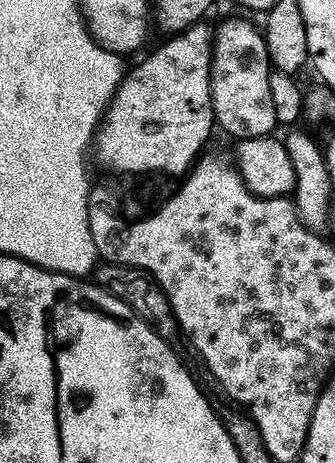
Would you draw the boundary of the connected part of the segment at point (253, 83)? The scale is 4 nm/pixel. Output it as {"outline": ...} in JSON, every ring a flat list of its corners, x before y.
{"outline":[[228,18,219,27,218,25,214,30,214,37,212,39,212,116,217,127,220,126,228,134,233,134,233,139,239,140,241,138,257,138,263,134,271,135,272,129,277,129,278,123,274,116,274,103,270,100,270,76,272,75,273,68,271,62,268,60,268,49,266,48,266,40,262,33,261,27,256,26,252,22,247,22,244,18]]}

